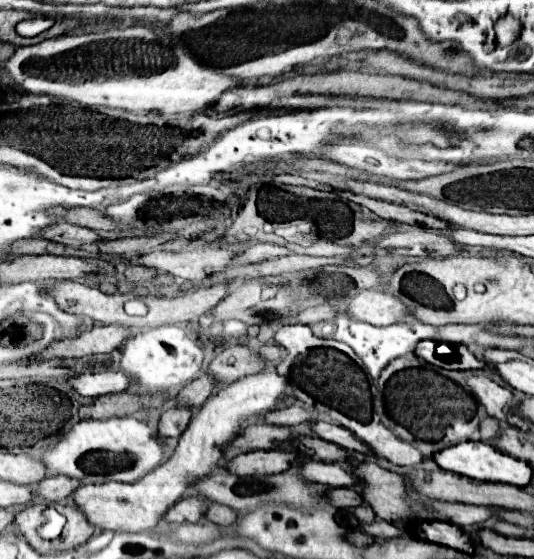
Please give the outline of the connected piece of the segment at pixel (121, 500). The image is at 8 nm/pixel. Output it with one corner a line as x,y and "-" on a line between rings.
260,372
254,376
244,376
232,382
226,388
220,388
214,396
206,400
206,404
198,410
198,414
190,420
188,428
180,436
180,442
162,466
154,472
146,474
142,480
132,484
122,482
106,482
106,484
84,484
72,492
68,498
70,504
78,506
86,520
100,528
100,530
120,530
120,532
144,532
158,526
162,514
172,506
176,500
184,496
188,486
206,476
212,468
222,466
224,462
218,460
216,448
222,446
230,436
236,436
242,430
244,420
258,420
260,414
274,410
282,396
288,394
288,382
284,376
272,372

